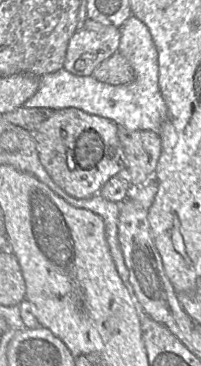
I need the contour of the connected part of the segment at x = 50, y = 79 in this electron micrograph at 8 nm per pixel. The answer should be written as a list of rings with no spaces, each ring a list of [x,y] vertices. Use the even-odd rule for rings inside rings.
[[[131,16],[120,28],[118,53],[122,54],[135,72],[135,79],[126,85],[110,85],[98,81],[92,75],[76,76],[64,68],[40,77],[36,93],[24,108],[49,108],[53,111],[77,108],[88,114],[111,120],[117,126],[129,130],[150,130],[160,133],[167,118],[167,106],[158,86],[158,53],[147,26]]]

